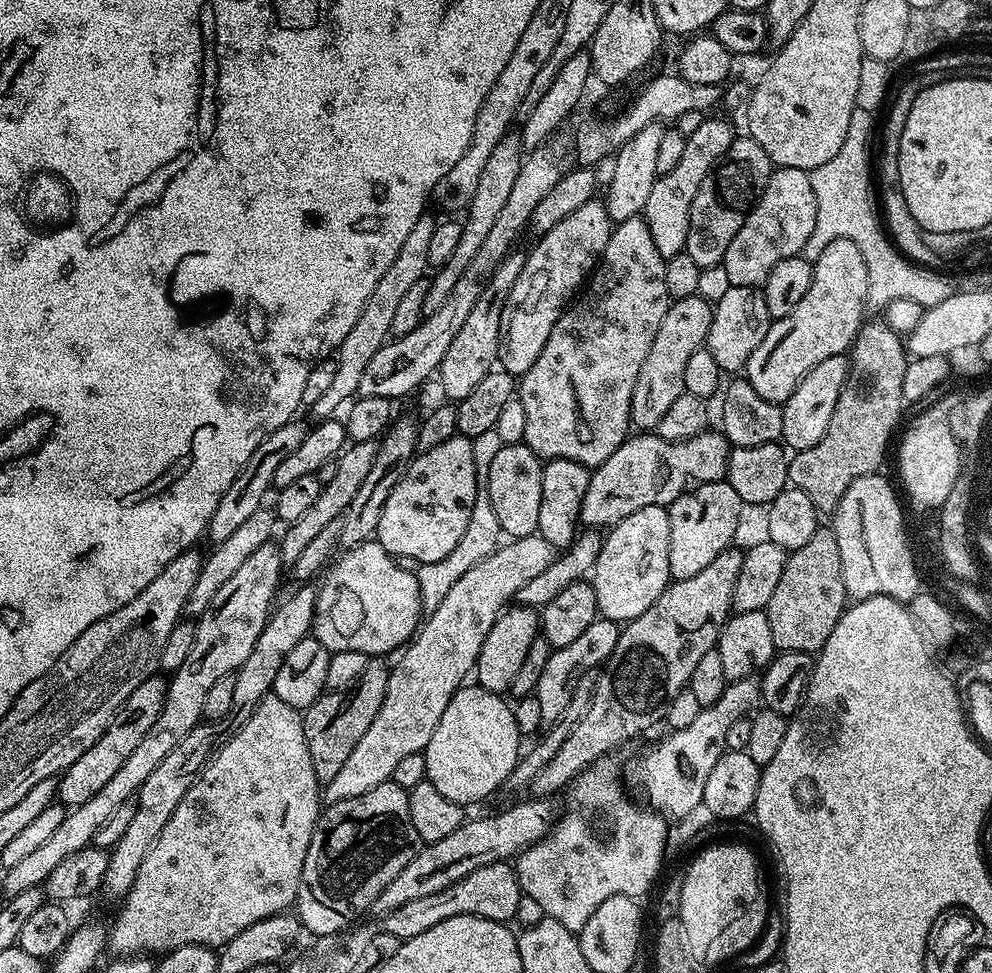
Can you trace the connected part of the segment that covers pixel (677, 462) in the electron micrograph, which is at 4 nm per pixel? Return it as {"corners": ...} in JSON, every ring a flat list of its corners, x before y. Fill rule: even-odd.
{"corners":[[705,430,685,440,663,440,655,434,629,435,591,473,581,502,579,523,592,530,604,530,622,522,634,510,642,510,642,506,667,506,697,484,725,479,730,445,723,431,712,431]]}

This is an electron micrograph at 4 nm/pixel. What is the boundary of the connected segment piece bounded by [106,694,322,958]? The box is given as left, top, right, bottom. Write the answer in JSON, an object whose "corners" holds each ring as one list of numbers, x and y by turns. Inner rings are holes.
{"corners":[[266,695,262,702,250,714,245,724,233,731,232,735,220,745,218,751,209,759,205,769,199,778,190,786,186,798,178,802,178,810,170,814,170,822,158,834,158,842,150,846,150,854,146,854,142,866,138,866,138,874,134,878,134,886,122,898,124,904,116,921,111,921,110,931,106,941,107,947,113,948,117,957,138,956,141,954,167,954,173,948,181,948,187,944,204,944,213,950,219,950,230,943,246,926,254,926,254,922,262,922,271,916,281,915,285,910,291,909,296,902,300,875,304,859,310,846,312,831,316,828,318,813,322,808,322,785,314,774,314,762,310,762,310,750,306,746,306,734,304,733,304,718,301,709,294,706,286,706,282,698,274,695]]}

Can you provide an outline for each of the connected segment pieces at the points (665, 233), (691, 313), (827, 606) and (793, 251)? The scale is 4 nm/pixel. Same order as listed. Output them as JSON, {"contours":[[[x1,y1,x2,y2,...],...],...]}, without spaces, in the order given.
{"contours":[[[705,115,702,126,698,126,694,134,685,136,686,146,682,149,678,163,672,169,657,175,654,187,650,190,650,198,646,198,642,215,650,230,650,238,654,238,655,249,666,262,684,251,690,230,690,206,694,206,698,186,706,182,706,174,712,172,726,154,726,150,730,150,730,146,736,141,737,129,732,129,730,121,716,115]],[[700,295,687,296,681,300,672,300,666,310,666,318,662,318,662,326,658,326,658,334,654,334,654,346,650,346,650,354,646,354,646,362,642,362,642,370,638,370,638,382,634,382,634,394,630,398,631,427,636,430,654,430,658,422,662,422,662,414,670,410,670,406,685,391,686,365,691,355,705,347,712,321,713,305]],[[821,526,814,530,806,546,788,553,782,578,778,578,778,586,770,597,766,611,770,622,770,638,774,638,777,653,819,653,826,638,830,638,834,626,838,626,845,607,846,593,838,538,831,526]],[[796,167,776,168,724,255,723,268,730,286,761,287,774,265,803,253,816,222,817,199,811,175]]]}

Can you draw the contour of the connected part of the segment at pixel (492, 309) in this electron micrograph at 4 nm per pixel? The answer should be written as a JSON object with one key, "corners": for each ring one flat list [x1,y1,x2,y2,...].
{"corners":[[512,250,502,258,502,262,494,270,490,282,486,282,486,290,482,290,482,294,478,294,478,302,474,302,474,310,470,310,466,322,462,322,462,330,458,330,454,342,450,342,450,350,446,350,446,358,442,358,438,369,440,388,449,396,445,396,449,401,459,402,462,398,466,398,466,394,470,394,470,390,474,390,474,386,478,386,478,382,482,382,482,378,486,378,486,374,497,367,496,355,498,354,499,322,502,319,502,310,506,305,506,298,510,295,510,289,522,271,524,260,525,253,518,252,518,250]]}

